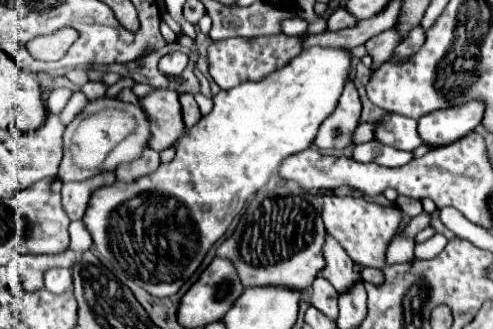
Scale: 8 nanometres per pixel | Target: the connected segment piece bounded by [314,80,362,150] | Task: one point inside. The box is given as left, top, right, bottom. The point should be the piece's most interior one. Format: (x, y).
(336, 131)

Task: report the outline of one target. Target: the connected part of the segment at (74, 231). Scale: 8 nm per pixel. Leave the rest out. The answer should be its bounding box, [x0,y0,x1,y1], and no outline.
[70,222,93,252]

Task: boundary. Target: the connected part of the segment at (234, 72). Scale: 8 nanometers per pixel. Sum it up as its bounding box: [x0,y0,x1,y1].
[206,36,302,90]

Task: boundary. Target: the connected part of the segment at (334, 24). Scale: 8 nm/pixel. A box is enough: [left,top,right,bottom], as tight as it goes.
[326,8,356,30]

